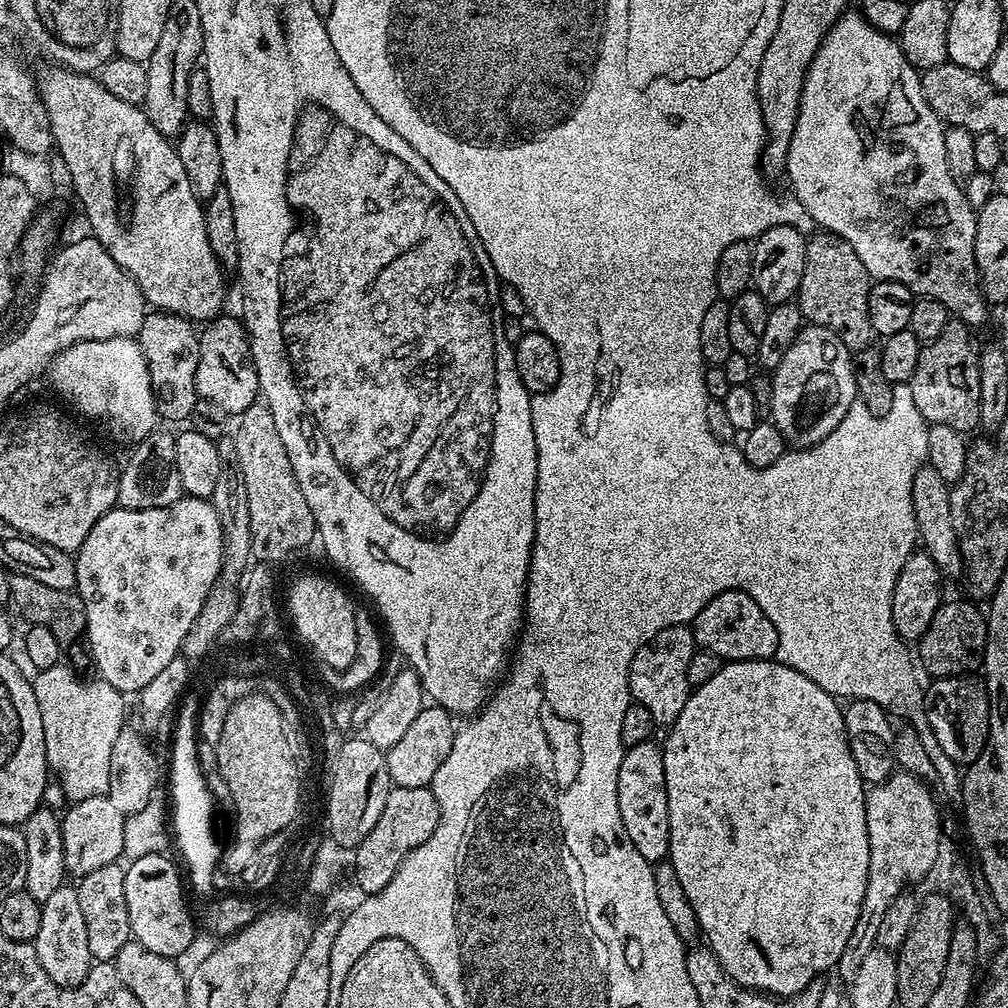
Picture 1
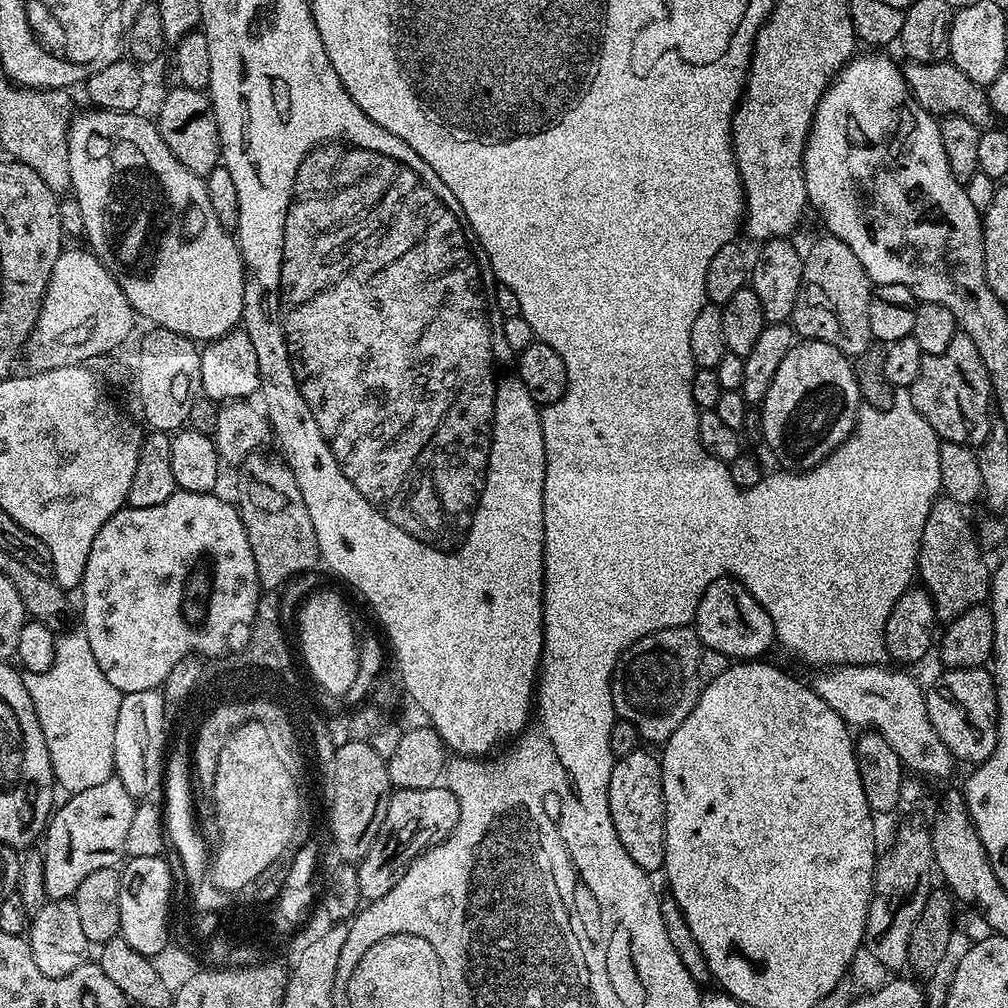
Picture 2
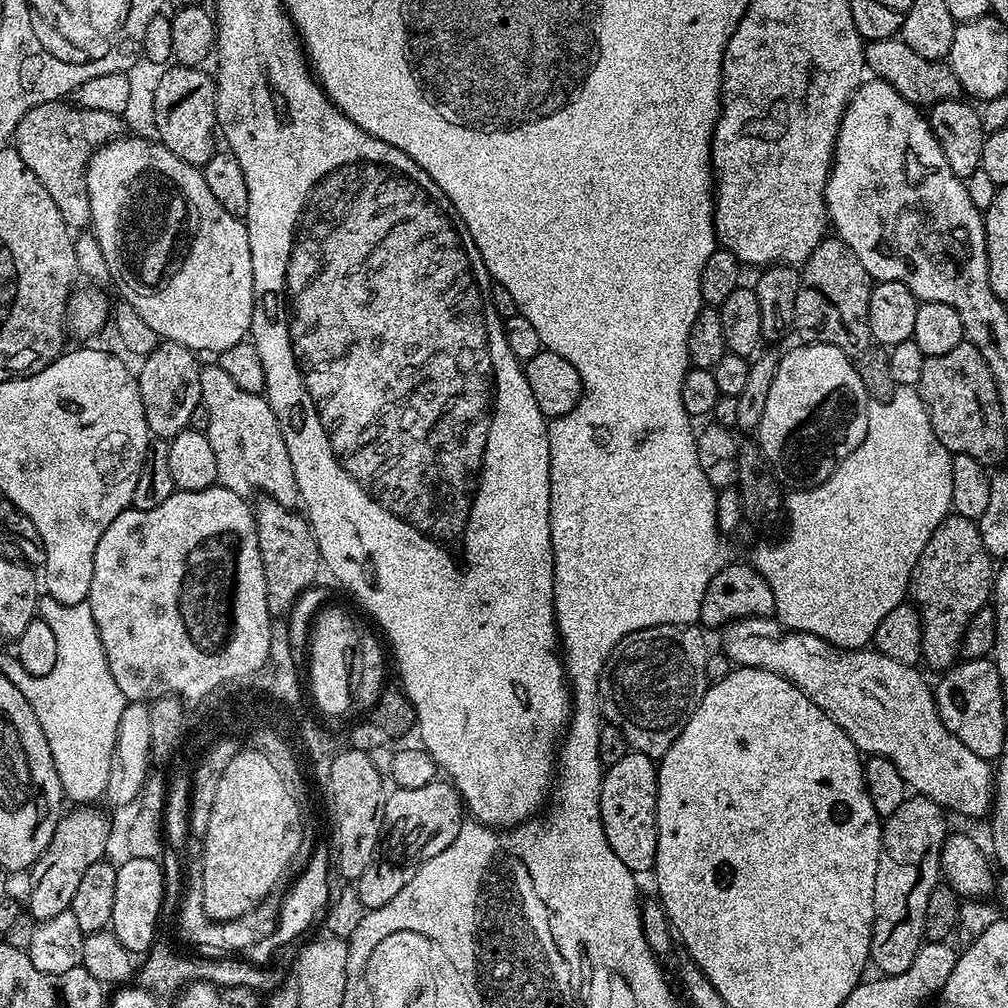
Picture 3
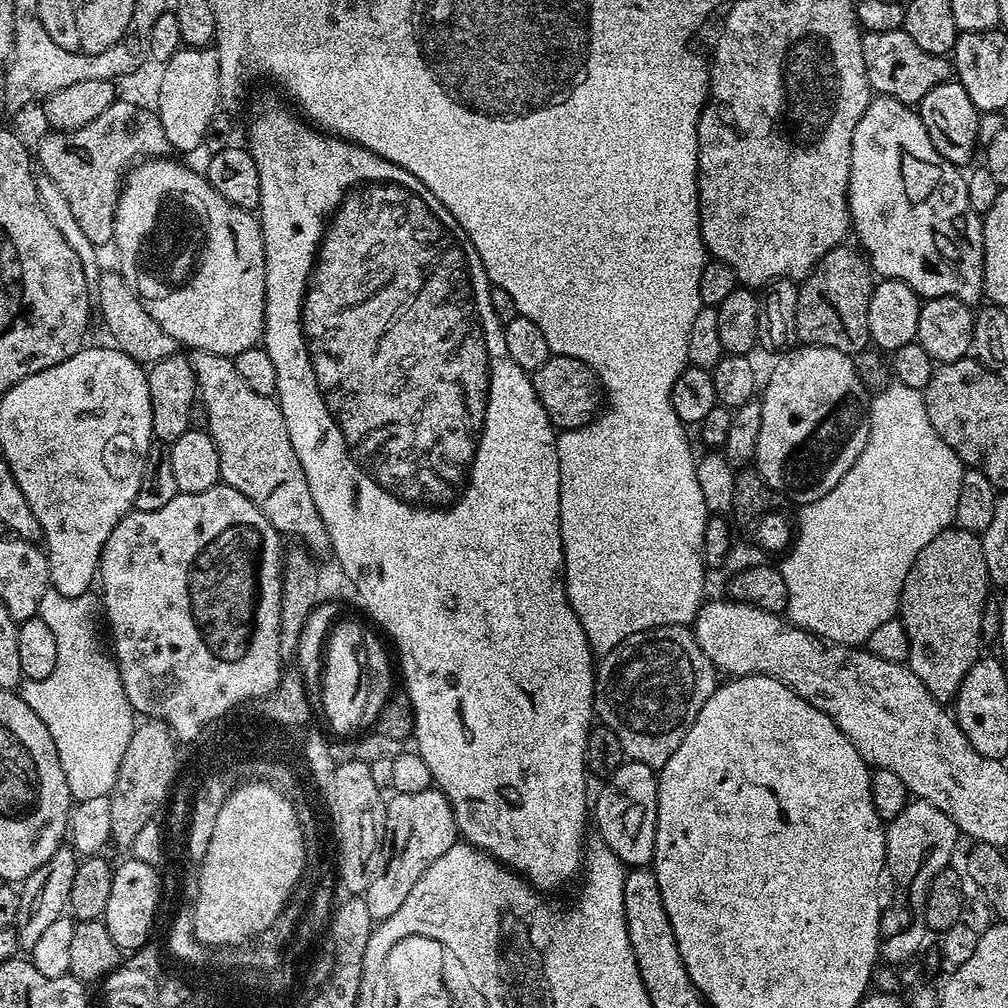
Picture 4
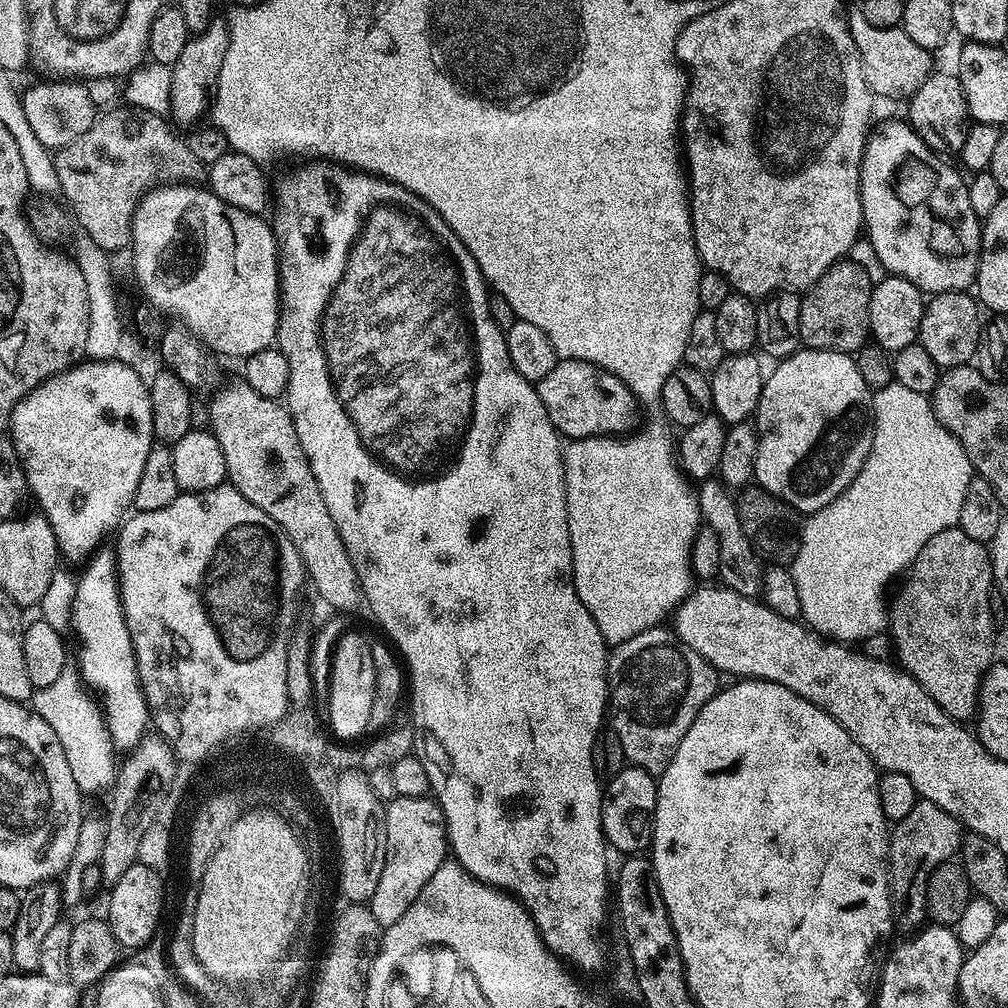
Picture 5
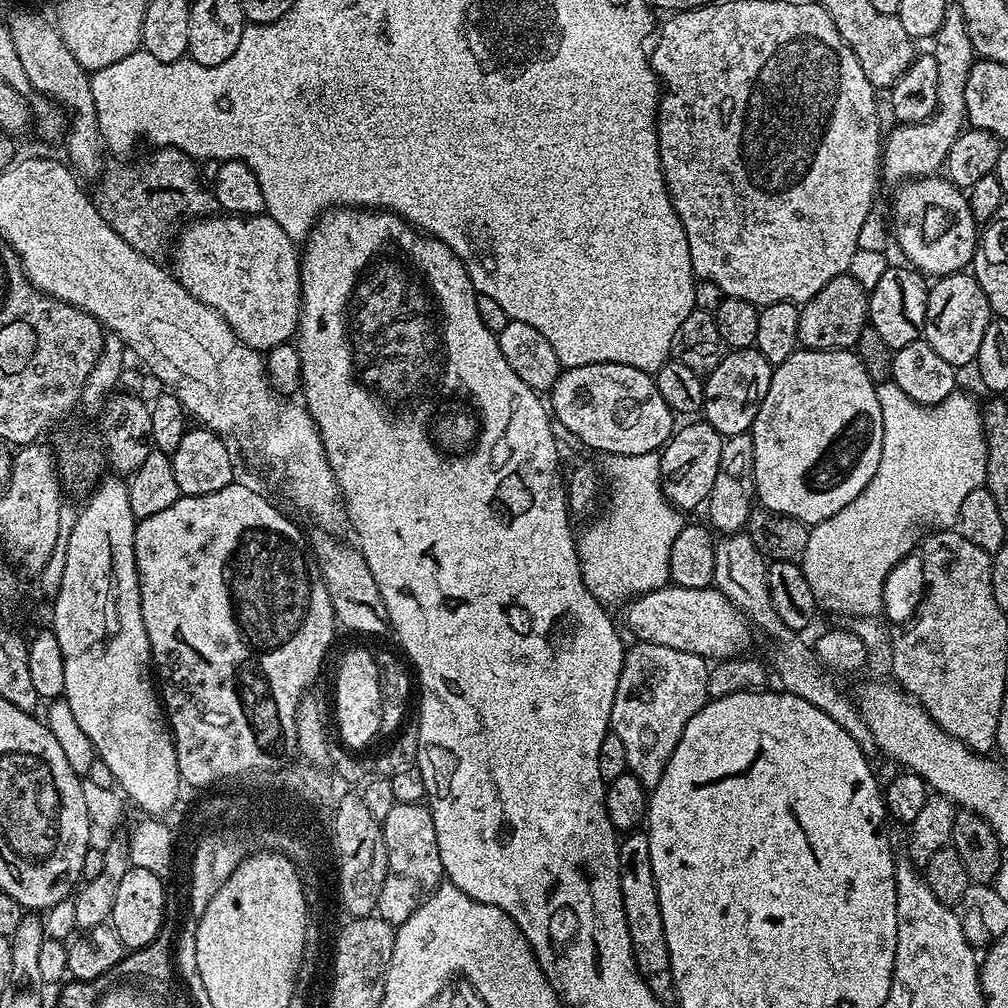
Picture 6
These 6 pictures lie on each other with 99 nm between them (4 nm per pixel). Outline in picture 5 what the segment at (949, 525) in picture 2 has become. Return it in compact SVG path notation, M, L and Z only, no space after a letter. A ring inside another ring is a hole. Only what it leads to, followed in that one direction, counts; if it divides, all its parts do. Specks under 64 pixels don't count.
M959 526L947 528L918 550L907 576L904 589L890 604L890 644L895 659L949 718L968 722L977 715L980 684L997 659L991 604L994 589L987 547L974 542Z

